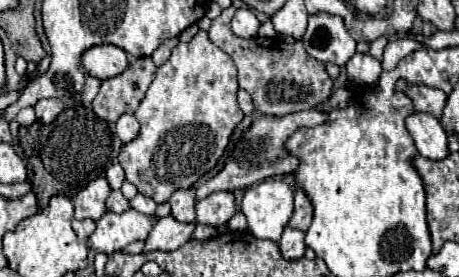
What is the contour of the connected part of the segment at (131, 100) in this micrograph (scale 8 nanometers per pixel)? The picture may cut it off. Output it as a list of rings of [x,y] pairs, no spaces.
[[[140,57],[118,77],[102,81],[100,91],[92,101],[94,113],[108,123],[116,123],[124,113],[134,115],[154,79],[154,73],[156,65],[152,59]]]

